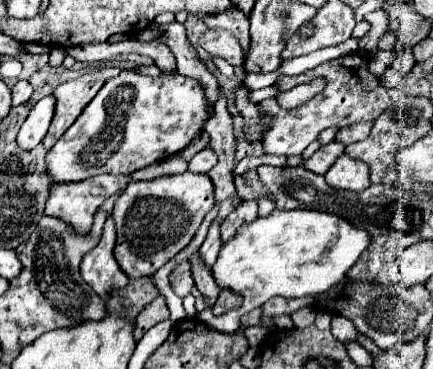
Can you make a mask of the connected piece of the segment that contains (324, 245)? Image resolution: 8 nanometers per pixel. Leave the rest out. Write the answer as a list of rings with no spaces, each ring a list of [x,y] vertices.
[[[274,209],[268,217],[258,217],[252,225],[244,225],[244,229],[220,249],[218,261],[212,267],[216,283],[222,289],[244,295],[244,305],[223,316],[215,316],[206,308],[199,312],[197,319],[214,330],[235,333],[240,329],[241,314],[264,305],[270,297],[316,297],[330,291],[346,279],[346,273],[356,265],[368,245],[370,235],[340,215]]]

